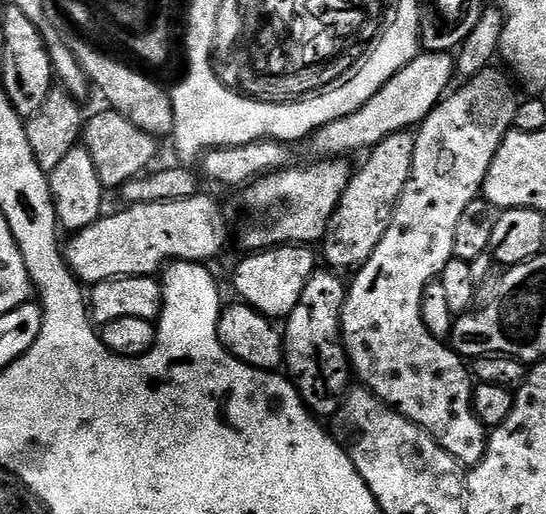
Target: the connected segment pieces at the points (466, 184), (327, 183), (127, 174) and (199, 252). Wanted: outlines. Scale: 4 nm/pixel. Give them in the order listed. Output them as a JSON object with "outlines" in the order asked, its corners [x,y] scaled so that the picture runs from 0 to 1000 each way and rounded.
{"outlines":[[[[903,128],[883,136],[866,156],[844,161],[844,171],[837,169],[815,187],[767,243],[760,259],[762,300],[751,354],[700,471],[692,471],[685,494],[678,494],[672,510],[650,531],[652,547],[637,560],[630,607],[623,615],[630,681],[637,687],[647,726],[667,737],[661,739],[665,753],[687,763],[703,784],[718,788],[744,815],[788,842],[850,907],[886,895],[897,840],[868,800],[868,739],[859,710],[855,716],[842,687],[815,663],[797,661],[788,642],[780,642],[780,626],[773,626],[773,572],[784,551],[797,547],[832,502],[832,447],[839,447],[846,409],[881,379],[897,315],[941,243],[949,193],[938,173],[940,150],[929,138],[914,140],[912,132]]],[[[586,307],[579,319],[564,319],[559,327],[529,323],[513,329],[509,335],[493,335],[491,340],[474,344],[462,352],[445,368],[447,397],[462,412],[491,412],[496,405],[505,405],[511,397],[527,395],[522,405],[513,405],[491,428],[491,438],[476,436],[471,444],[454,444],[447,451],[447,475],[454,486],[482,486],[515,475],[555,475],[571,479],[592,469],[601,455],[601,440],[608,432],[608,418],[615,412],[615,403],[623,399],[626,377],[634,362],[645,352],[648,335],[641,325],[639,313],[630,307]]],[[[189,214],[159,228],[154,235],[150,284],[165,292],[172,307],[172,327],[179,331],[179,346],[192,370],[225,368],[231,354],[249,342],[262,342],[280,325],[286,311],[288,267],[277,265],[266,249],[256,249],[238,230],[220,218]]],[[[361,377],[339,389],[304,389],[297,397],[244,397],[229,403],[229,412],[207,420],[185,418],[163,444],[152,444],[121,475],[121,504],[132,519],[139,543],[167,556],[225,537],[286,537],[302,518],[324,506],[388,510],[396,496],[418,475],[418,428],[396,389],[375,377]]]]}

